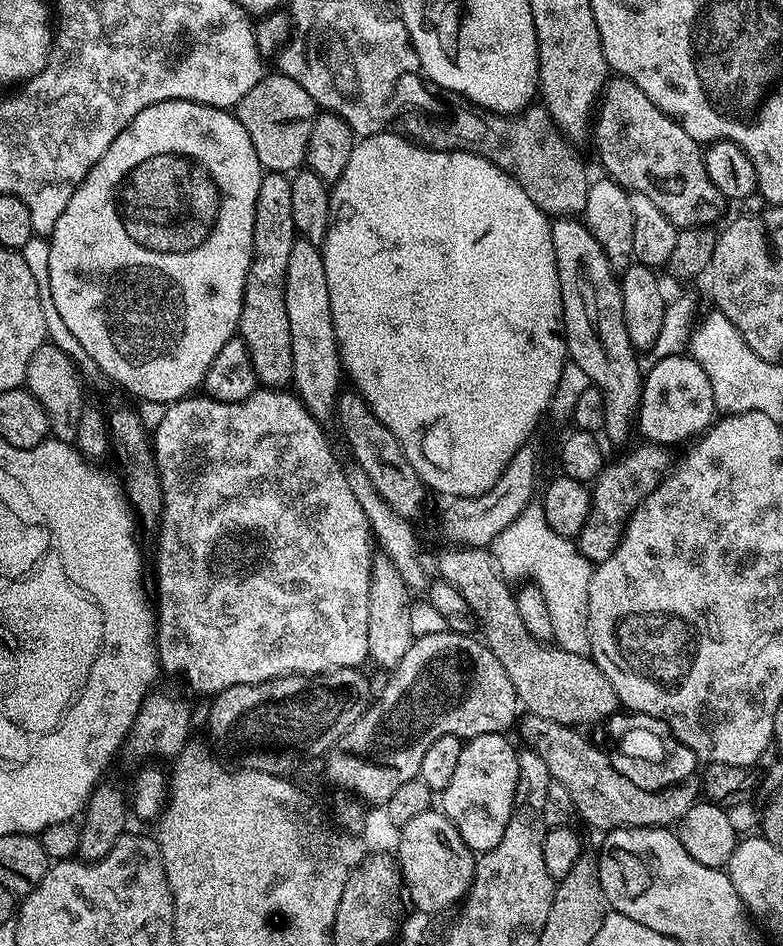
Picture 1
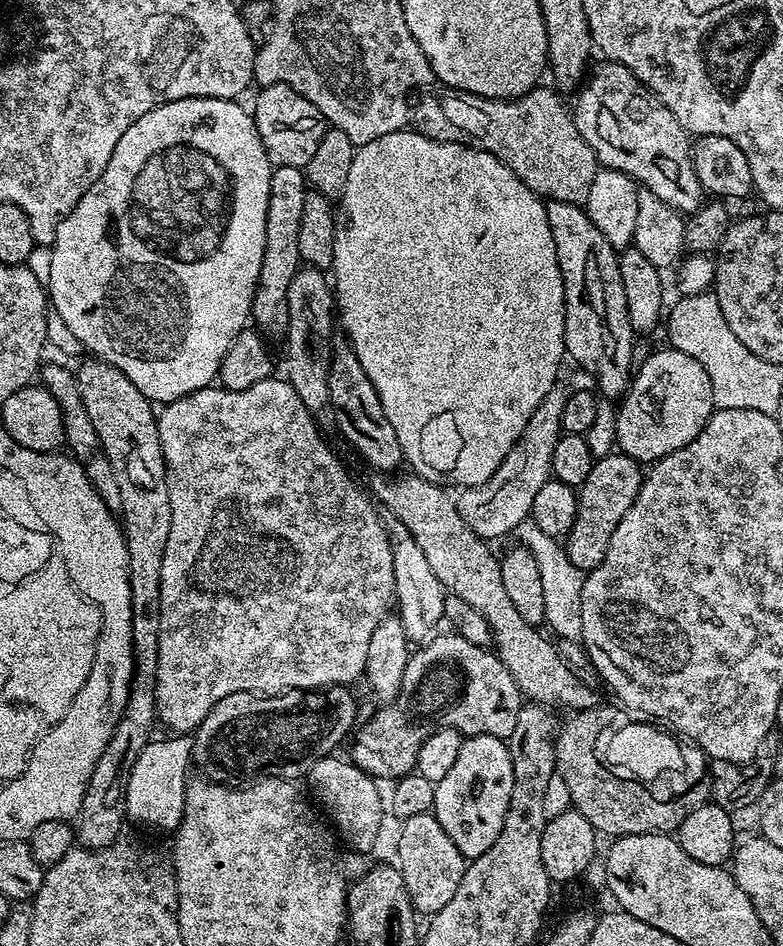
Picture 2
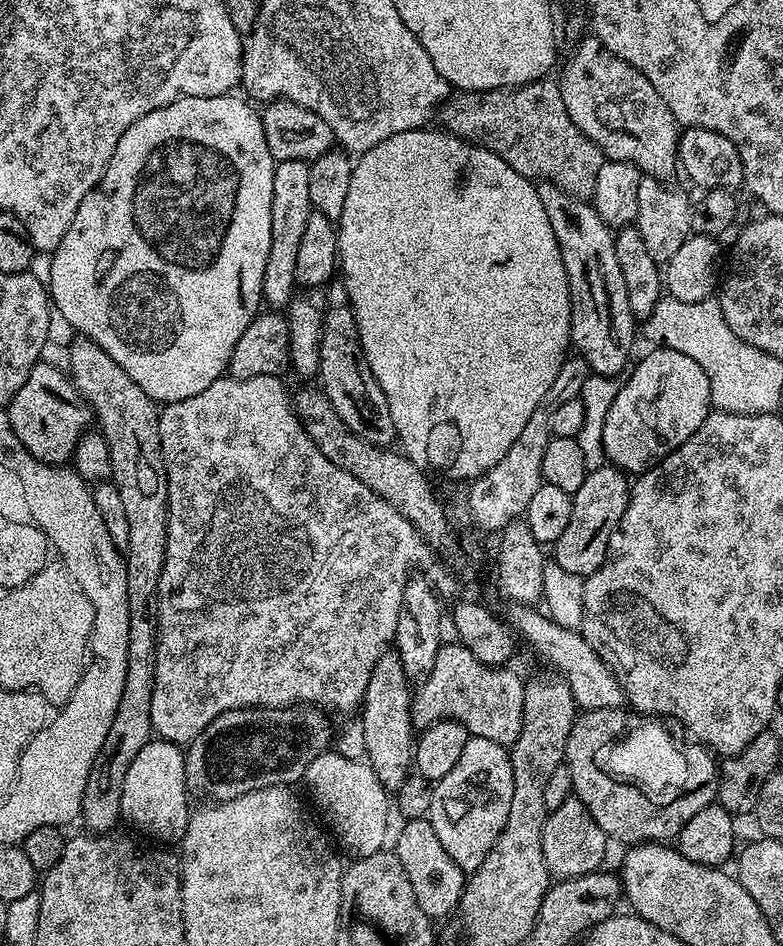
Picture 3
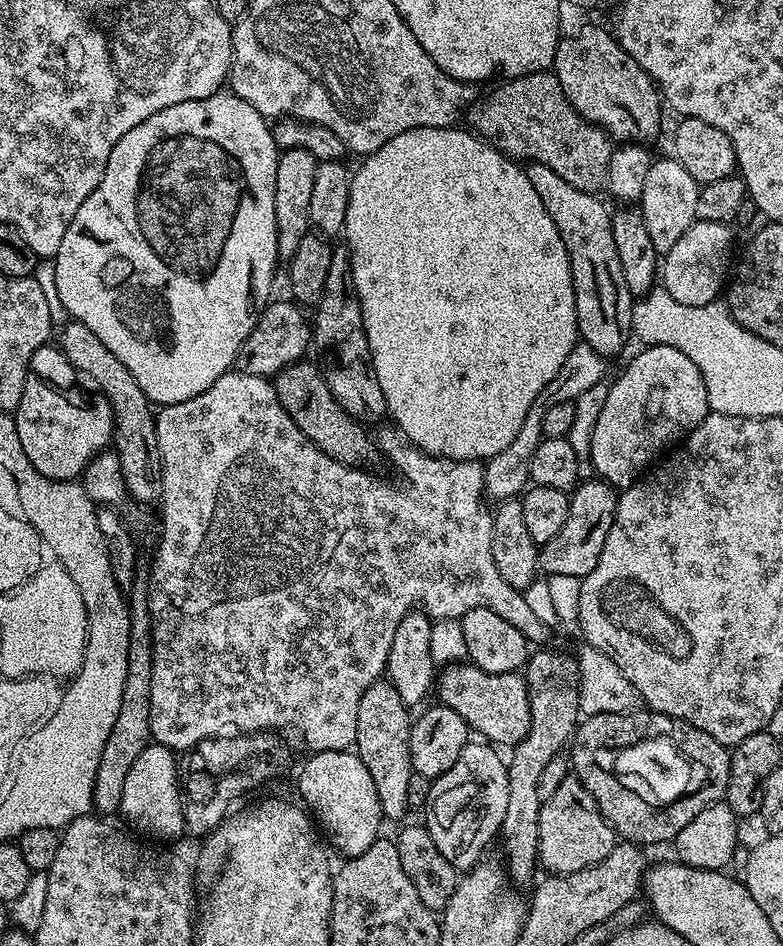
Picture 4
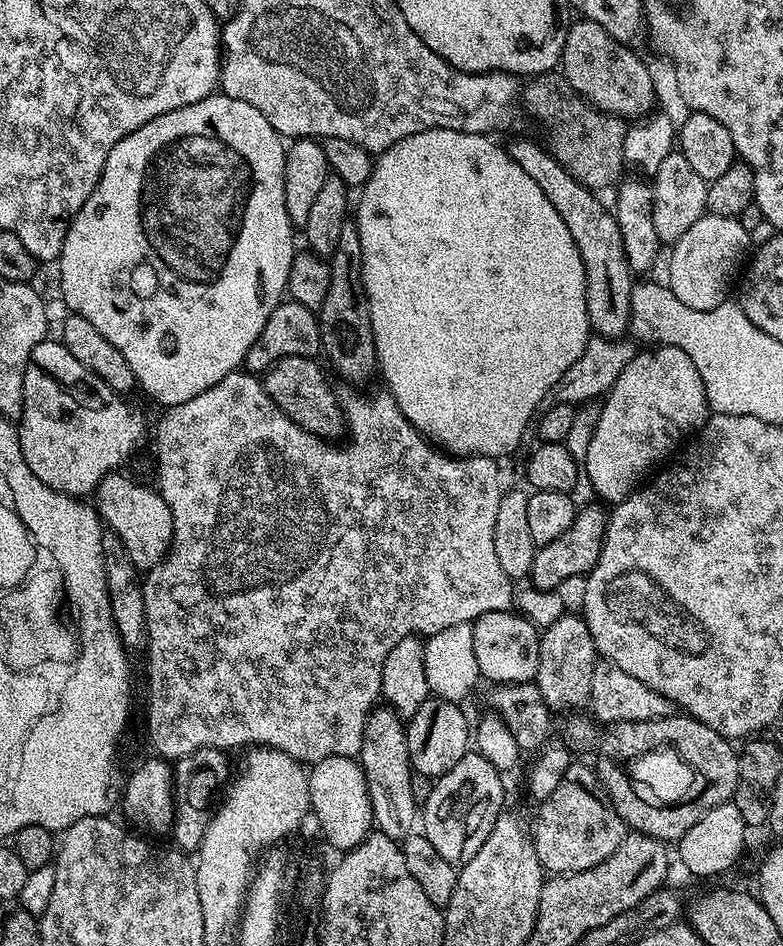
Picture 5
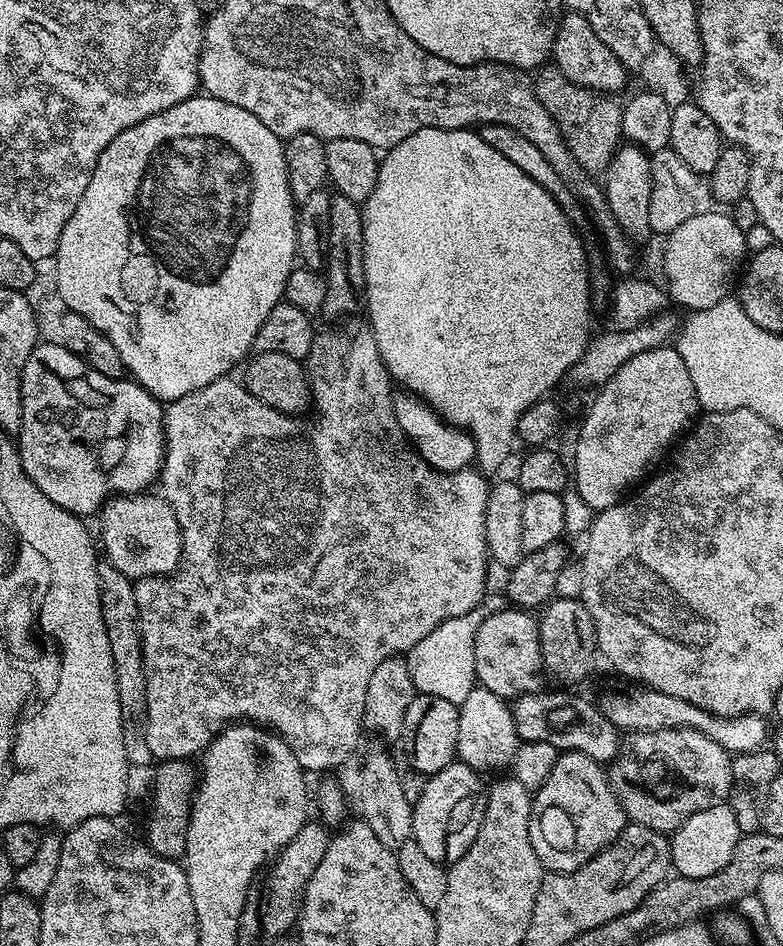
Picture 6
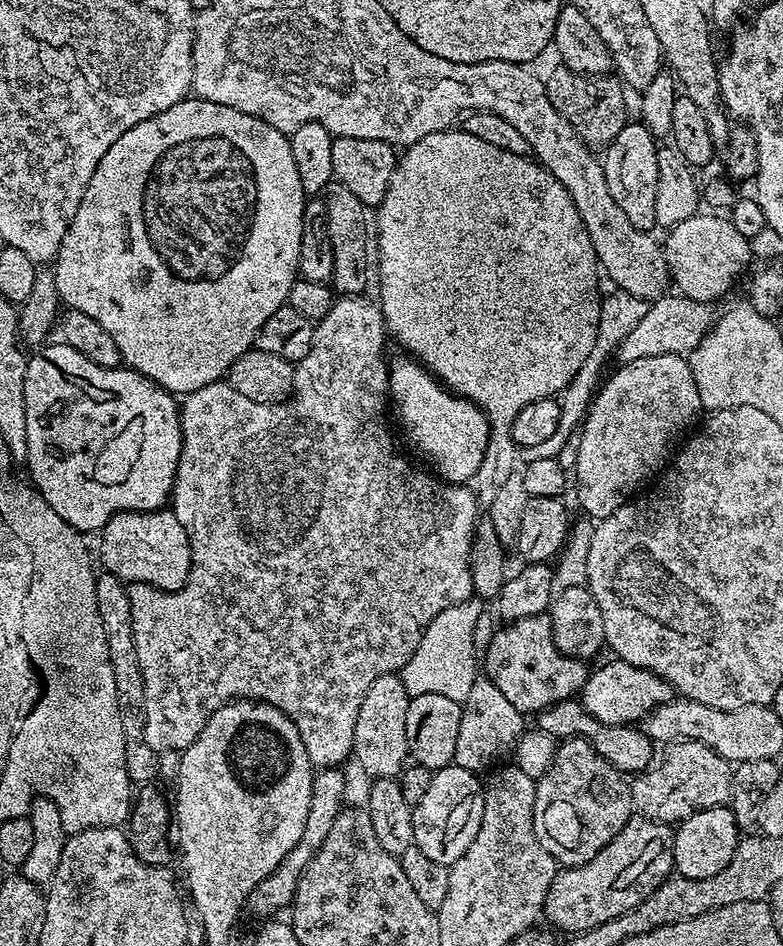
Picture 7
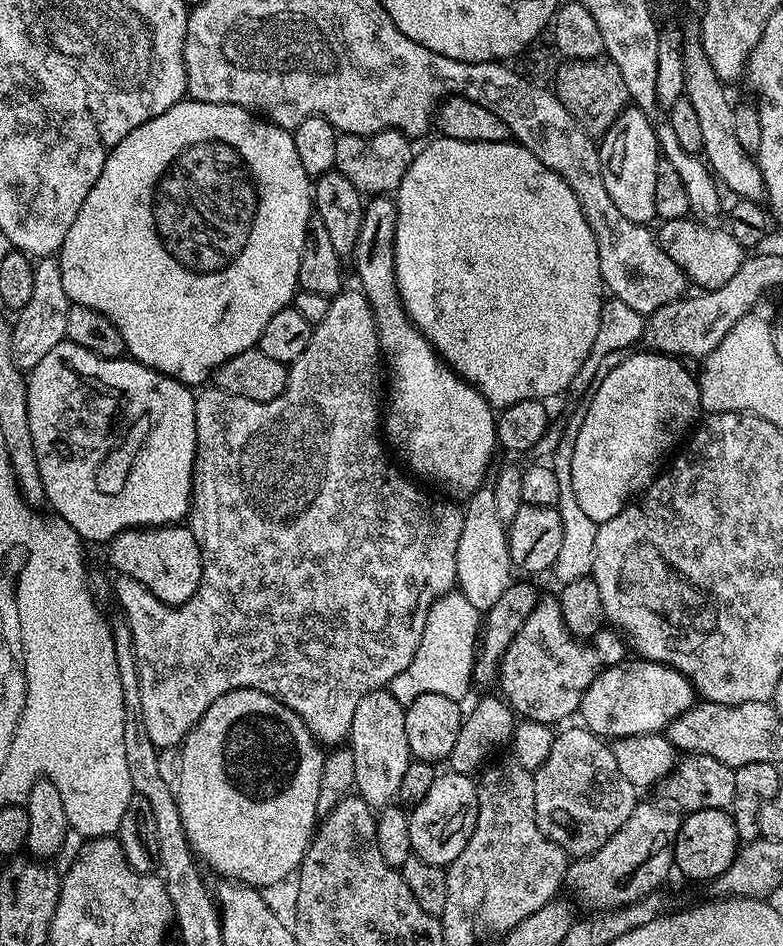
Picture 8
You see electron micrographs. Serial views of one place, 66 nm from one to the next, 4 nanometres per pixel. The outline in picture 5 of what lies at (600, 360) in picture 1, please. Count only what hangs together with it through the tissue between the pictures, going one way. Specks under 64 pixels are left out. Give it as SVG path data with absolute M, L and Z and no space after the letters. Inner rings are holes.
M512 140L506 144L508 157L542 189L542 194L550 201L550 206L558 210L562 222L566 222L566 230L570 230L570 238L574 238L574 246L578 246L578 254L582 258L582 266L586 274L586 310L588 326L595 335L605 338L620 338L629 331L629 289L634 283L633 273L624 257L624 247L618 234L618 222L611 211L604 209L597 193L591 188L582 186L556 161L552 153L539 143L531 144L528 140Z

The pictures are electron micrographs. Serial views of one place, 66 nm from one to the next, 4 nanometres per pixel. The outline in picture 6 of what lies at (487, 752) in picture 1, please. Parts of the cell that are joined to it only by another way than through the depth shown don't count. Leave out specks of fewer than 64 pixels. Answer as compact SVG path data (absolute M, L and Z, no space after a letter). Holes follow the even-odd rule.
M453 762L425 779L422 798L418 798L412 810L412 839L418 842L418 846L422 846L422 851L429 858L434 858L434 862L451 866L458 858L462 858L462 854L466 854L470 842L474 842L484 817L484 807L488 801L486 784L483 784L480 778L482 778L481 773L471 768L470 765Z

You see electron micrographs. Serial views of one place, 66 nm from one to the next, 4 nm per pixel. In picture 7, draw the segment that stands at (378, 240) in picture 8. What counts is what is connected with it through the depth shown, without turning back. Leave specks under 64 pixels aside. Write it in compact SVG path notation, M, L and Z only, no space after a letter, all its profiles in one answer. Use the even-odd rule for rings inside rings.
M400 354L396 361L393 359L388 365L388 395L391 415L394 420L396 415L405 438L424 455L423 463L430 464L428 466L435 475L448 483L463 484L475 477L488 441L488 420L480 407L449 392L423 364L404 354Z

